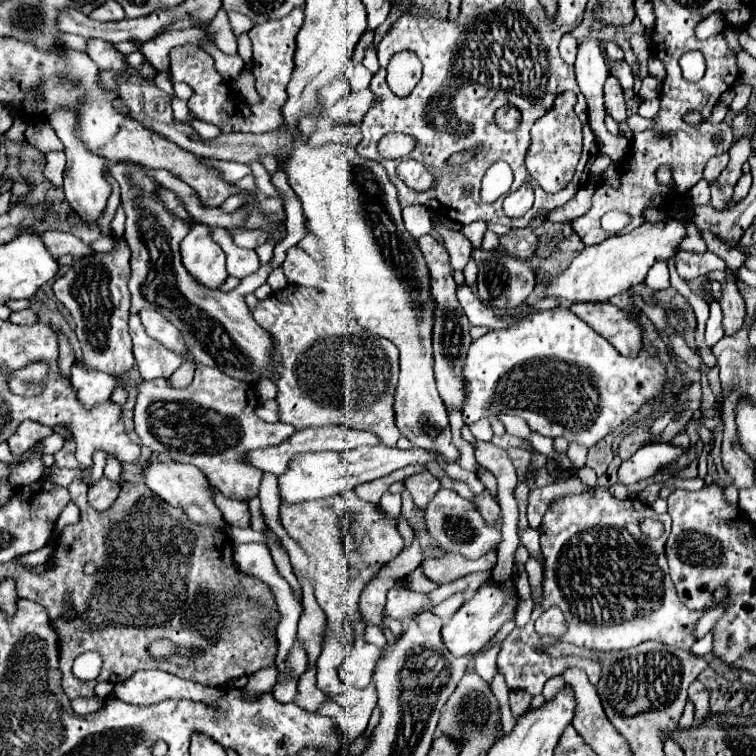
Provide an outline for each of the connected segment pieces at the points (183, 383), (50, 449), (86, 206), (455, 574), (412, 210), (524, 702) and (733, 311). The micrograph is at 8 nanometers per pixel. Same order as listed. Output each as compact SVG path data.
M194 361L182 363L180 369L172 377L168 377L168 383L172 387L188 387L192 383L192 377L194 377L194 367L196 367Z
M52 433L50 437L46 437L42 441L42 445L44 445L42 453L58 453L62 449L62 445L64 445L64 439L58 433Z
M56 107L54 113L50 115L50 125L54 127L56 135L60 137L62 145L64 145L64 153L66 153L66 169L64 169L64 193L66 193L66 201L70 203L70 207L80 215L82 221L86 223L96 223L106 207L106 201L112 193L112 185L106 179L106 169L108 169L108 159L102 155L94 155L92 151L88 151L88 147L82 143L82 139L76 135L76 127L78 127L78 115L74 109L64 109L64 107Z
M448 553L446 557L423 559L420 563L423 573L432 581L445 584L474 571L490 571L496 565L494 553L488 553L480 559L466 559L458 553Z
M412 205L412 207L402 209L402 217L404 217L404 225L406 225L408 233L414 239L418 239L424 233L430 233L430 229L432 229L432 223L430 223L432 211L424 205Z
M522 690L509 692L509 703L512 715L517 719L531 707L532 696Z
M728 273L728 281L722 287L722 299L720 299L722 311L724 311L724 331L726 335L734 335L742 329L744 317L746 317L746 303L744 297L740 295L732 273Z

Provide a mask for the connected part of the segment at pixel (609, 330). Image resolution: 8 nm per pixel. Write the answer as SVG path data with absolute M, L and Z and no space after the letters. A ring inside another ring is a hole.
M574 303L570 311L586 321L624 357L636 357L642 349L642 331L612 303Z

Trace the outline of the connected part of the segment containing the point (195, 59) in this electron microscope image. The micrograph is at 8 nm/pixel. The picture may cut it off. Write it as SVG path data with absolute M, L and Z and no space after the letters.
M296 7L284 19L270 20L255 26L249 32L253 45L254 87L260 95L256 105L248 105L232 95L230 87L224 83L224 77L216 71L214 61L208 53L194 45L180 45L170 51L170 75L172 81L184 81L194 89L194 95L188 99L188 109L194 119L216 125L222 133L242 131L242 133L260 133L272 131L276 123L280 123L280 107L286 99L286 85L292 73L292 55L296 49L296 33L302 27L304 9Z

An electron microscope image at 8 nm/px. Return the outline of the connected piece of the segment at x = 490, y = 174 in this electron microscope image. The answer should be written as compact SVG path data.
M497 161L485 173L480 192L481 200L493 203L509 191L513 182L510 166L505 161Z

